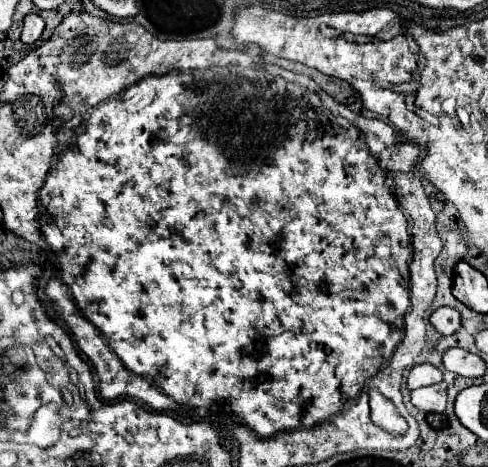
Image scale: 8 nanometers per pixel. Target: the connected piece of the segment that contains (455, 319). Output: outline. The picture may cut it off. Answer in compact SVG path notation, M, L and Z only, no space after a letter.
M439 307L437 311L431 313L429 321L441 335L453 335L461 327L461 315L451 307Z

